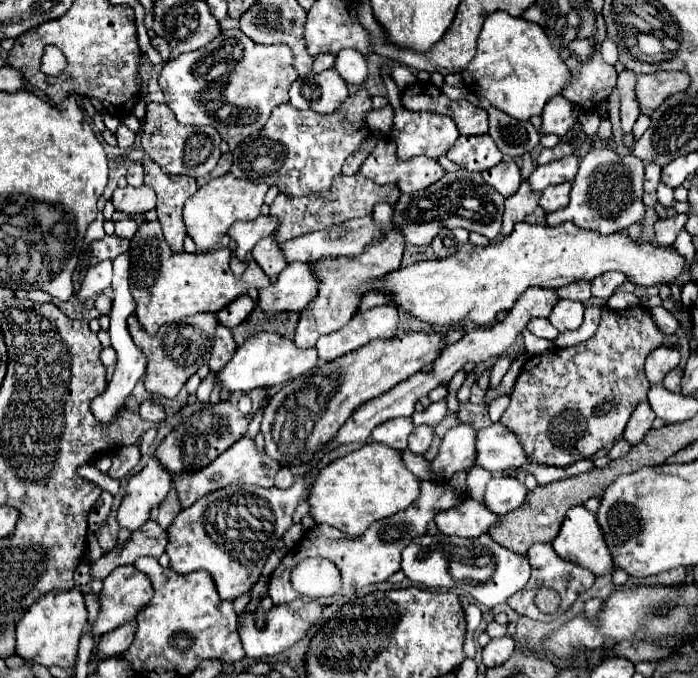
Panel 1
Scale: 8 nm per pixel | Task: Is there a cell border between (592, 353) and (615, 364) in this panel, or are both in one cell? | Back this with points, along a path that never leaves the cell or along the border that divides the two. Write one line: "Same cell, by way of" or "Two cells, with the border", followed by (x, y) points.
Same cell, by way of (599, 364)

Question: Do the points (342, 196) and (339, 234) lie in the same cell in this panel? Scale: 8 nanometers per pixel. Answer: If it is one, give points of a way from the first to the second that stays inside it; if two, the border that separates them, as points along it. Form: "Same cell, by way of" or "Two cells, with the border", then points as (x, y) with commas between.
Two cells, with the border (280, 245), (286, 244), (288, 241), (294, 240), (299, 236), (330, 228), (332, 225), (343, 223), (347, 220), (372, 215)

